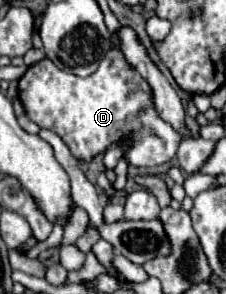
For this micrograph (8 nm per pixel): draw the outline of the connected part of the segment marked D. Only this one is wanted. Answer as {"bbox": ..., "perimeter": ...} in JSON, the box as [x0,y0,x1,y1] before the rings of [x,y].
{"bbox":[18,48,182,168],"perimeter":[[[110,48],[100,68],[86,78],[62,72],[44,58],[32,64],[18,80],[18,98],[32,122],[56,132],[70,146],[72,154],[84,162],[90,162],[112,144],[128,144],[122,158],[130,166],[152,168],[170,162],[182,140],[182,136],[154,112],[150,86],[128,66],[118,48]]]}

